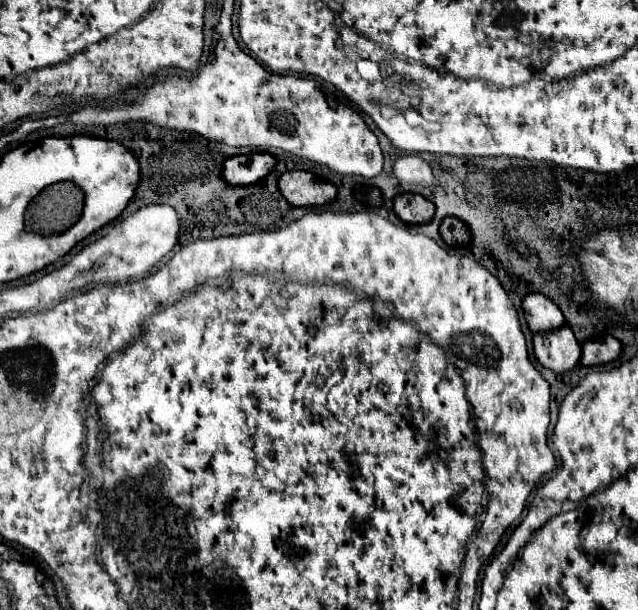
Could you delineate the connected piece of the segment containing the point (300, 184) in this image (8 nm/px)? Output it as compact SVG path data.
M293 170L279 178L279 190L291 206L323 206L337 198L337 188L311 172Z

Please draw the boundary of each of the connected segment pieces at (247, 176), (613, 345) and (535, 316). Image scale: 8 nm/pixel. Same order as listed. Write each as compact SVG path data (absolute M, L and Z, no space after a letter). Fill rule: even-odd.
M257 152L257 154L239 154L233 158L227 158L223 164L223 178L229 184L255 184L257 180L265 178L273 168L277 160L271 154Z
M605 336L603 342L587 340L583 344L581 364L585 364L585 366L601 366L601 364L617 360L619 356L621 356L621 344L619 344L619 340L615 340L613 336Z
M527 294L523 298L523 314L533 334L551 332L565 324L561 310L549 298L543 298L543 294Z

